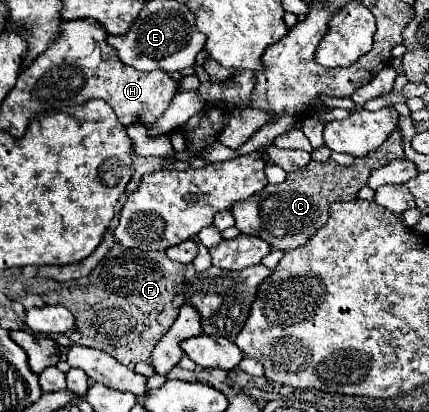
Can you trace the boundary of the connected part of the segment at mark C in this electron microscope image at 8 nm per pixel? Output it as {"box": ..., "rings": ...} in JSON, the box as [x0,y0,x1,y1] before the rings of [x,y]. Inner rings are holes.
{"box":[232,129,404,249],"rings":[[[396,129],[376,151],[366,157],[358,157],[352,165],[344,167],[332,159],[318,163],[310,161],[304,169],[288,173],[286,181],[280,185],[266,185],[260,193],[254,193],[246,201],[238,201],[232,207],[236,227],[246,235],[258,235],[276,249],[294,249],[306,245],[306,241],[324,225],[330,213],[330,205],[336,201],[354,201],[358,191],[368,183],[368,177],[378,167],[386,165],[390,159],[404,159],[400,131]]]}

